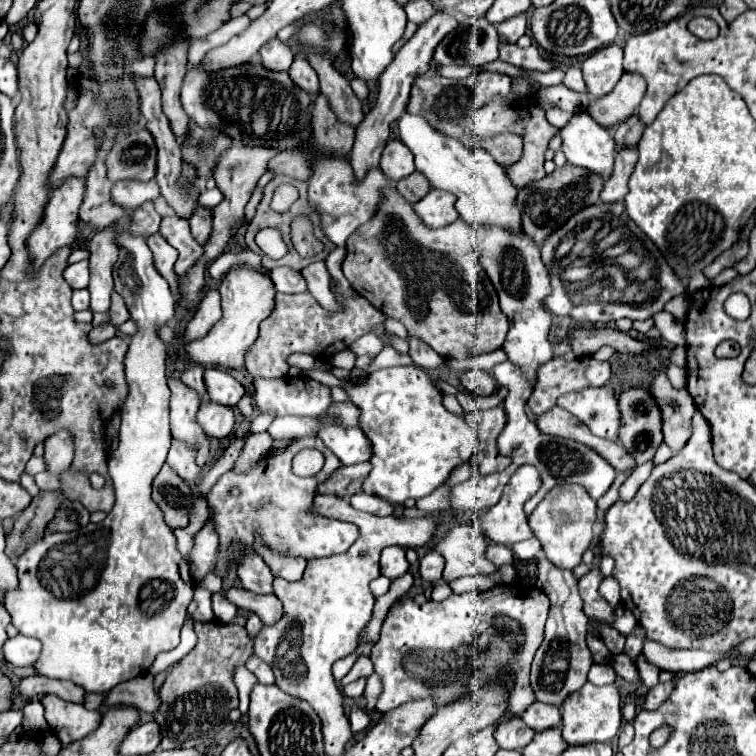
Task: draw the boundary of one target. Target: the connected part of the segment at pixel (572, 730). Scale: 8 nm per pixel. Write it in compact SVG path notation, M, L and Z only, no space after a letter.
M585 682L577 692L569 694L569 700L561 706L563 714L563 738L567 744L587 744L587 742L609 742L619 734L623 714L619 688L615 684L595 686Z

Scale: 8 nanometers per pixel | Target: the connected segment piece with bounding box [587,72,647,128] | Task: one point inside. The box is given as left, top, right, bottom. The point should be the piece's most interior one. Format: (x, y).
(623, 100)

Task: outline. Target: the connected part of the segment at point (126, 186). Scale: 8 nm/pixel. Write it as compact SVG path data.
M121 180L121 182L117 182L113 186L111 196L123 208L135 210L135 208L139 208L145 202L157 200L161 196L161 192L159 192L155 180L147 180L147 182L141 182L141 180Z

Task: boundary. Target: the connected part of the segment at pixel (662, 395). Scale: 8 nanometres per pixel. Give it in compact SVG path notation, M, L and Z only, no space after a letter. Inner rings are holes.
M659 370L651 384L649 394L657 400L661 408L661 422L663 422L663 442L673 450L679 452L691 436L691 416L697 410L695 400L687 390L675 390L665 374Z

